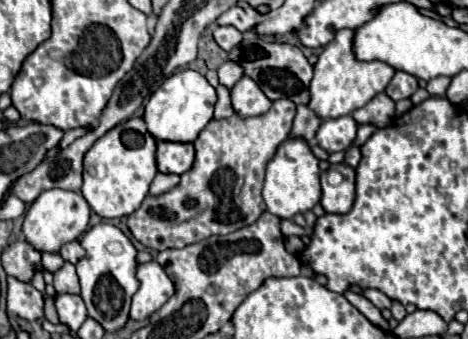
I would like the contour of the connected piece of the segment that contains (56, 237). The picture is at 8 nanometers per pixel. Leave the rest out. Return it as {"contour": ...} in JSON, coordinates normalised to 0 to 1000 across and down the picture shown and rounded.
{"contour":[[[130,555],[100,560],[58,614],[49,655],[49,702],[83,743],[126,743],[135,720],[165,708],[186,678],[190,631],[194,614],[186,590],[173,578],[173,566],[152,566]]]}

